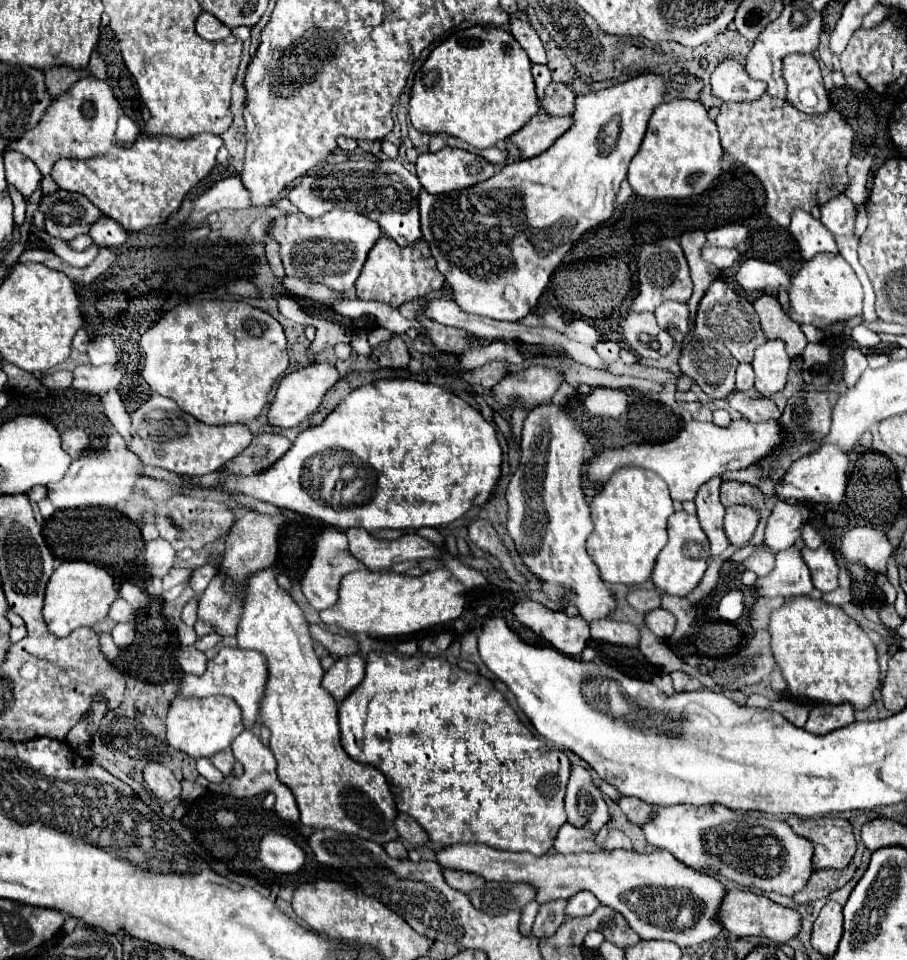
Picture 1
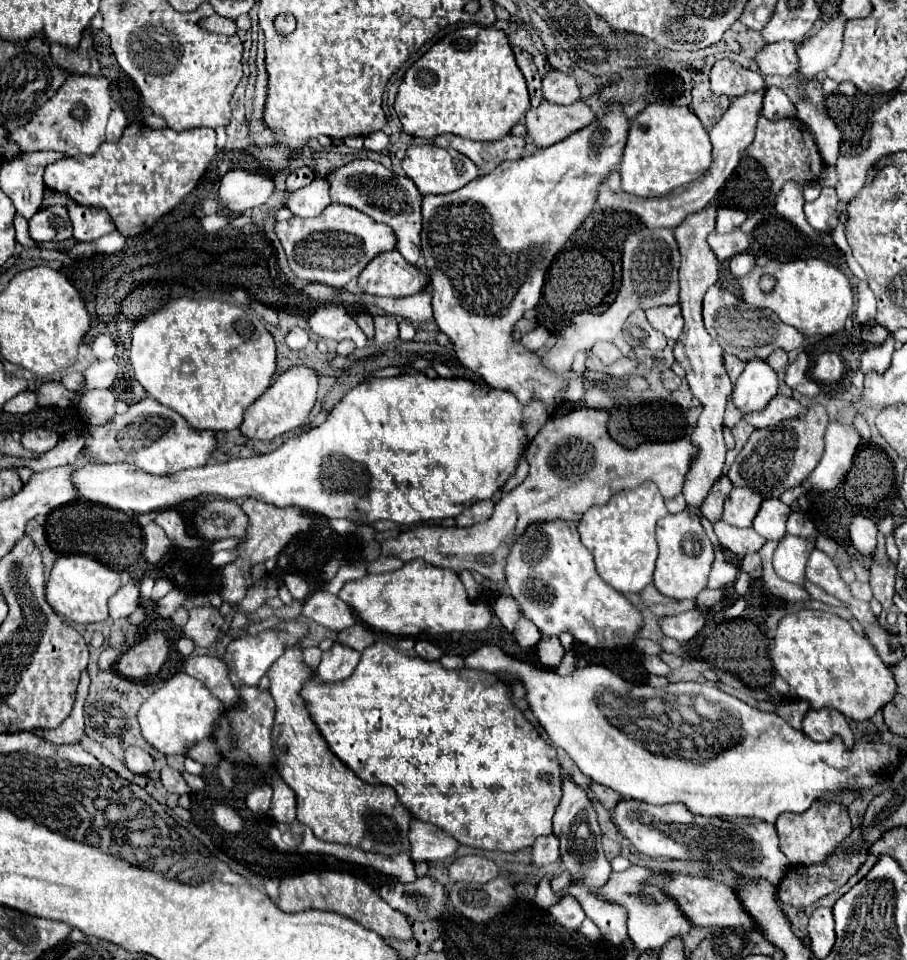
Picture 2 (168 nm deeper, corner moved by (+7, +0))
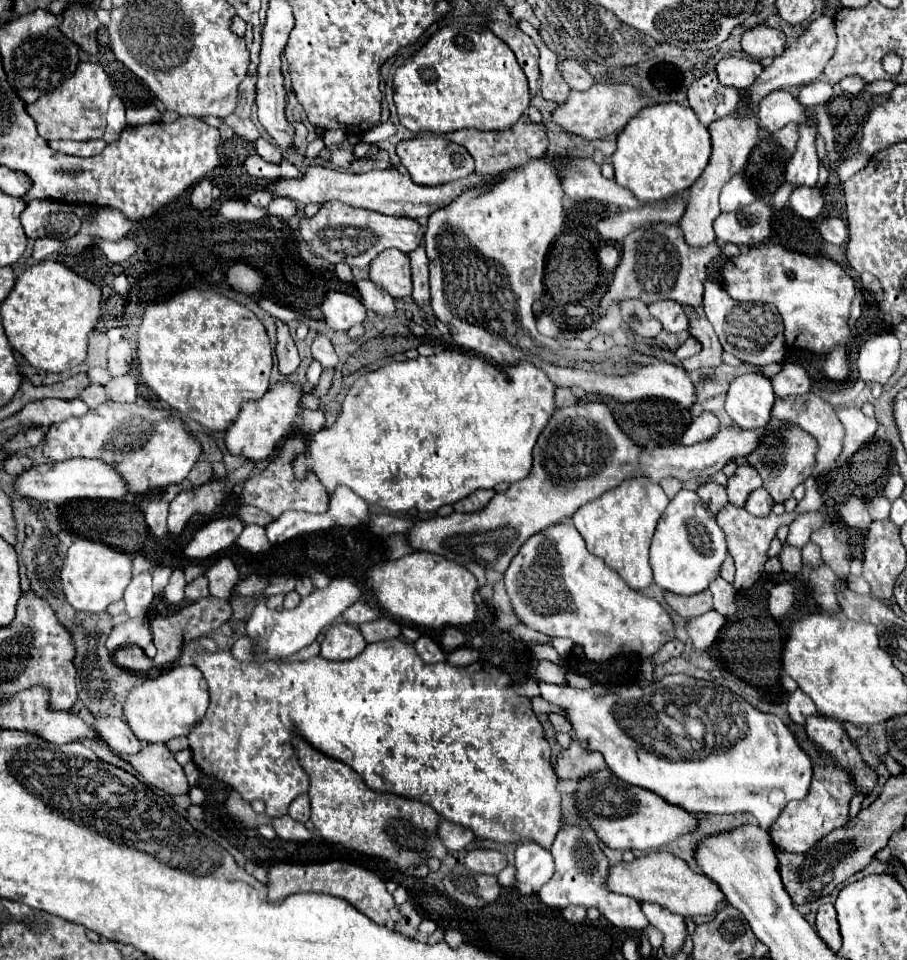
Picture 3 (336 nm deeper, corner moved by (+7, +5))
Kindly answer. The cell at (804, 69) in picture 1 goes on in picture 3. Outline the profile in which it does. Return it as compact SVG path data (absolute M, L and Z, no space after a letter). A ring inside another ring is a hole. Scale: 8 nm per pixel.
M756 25L752 29L746 29L742 35L742 51L750 55L752 59L764 59L764 57L776 57L784 51L786 35L782 29L774 29L768 25Z

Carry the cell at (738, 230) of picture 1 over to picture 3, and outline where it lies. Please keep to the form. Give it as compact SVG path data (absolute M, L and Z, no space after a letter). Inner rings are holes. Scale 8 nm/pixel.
M736 173L720 191L720 209L722 211L736 211L742 209L744 205L750 205L754 201L754 193L748 185L748 181L744 179L744 173Z

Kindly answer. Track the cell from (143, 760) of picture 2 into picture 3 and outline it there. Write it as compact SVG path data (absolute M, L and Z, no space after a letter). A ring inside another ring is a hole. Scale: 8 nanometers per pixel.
M98 715L94 717L94 729L102 735L102 739L106 739L106 743L114 749L114 751L122 751L122 753L136 753L136 749L140 749L140 741L136 741L134 733L128 729L126 721L118 719L118 717L106 717L106 715Z

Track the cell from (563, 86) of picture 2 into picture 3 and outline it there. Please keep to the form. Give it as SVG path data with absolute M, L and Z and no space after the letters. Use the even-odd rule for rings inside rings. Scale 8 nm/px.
M566 59L566 61L560 61L558 63L558 69L562 71L562 77L564 81L572 87L572 89L578 89L578 91L584 91L584 89L590 89L596 79L586 71L584 65L580 65L578 61L572 61L572 59Z

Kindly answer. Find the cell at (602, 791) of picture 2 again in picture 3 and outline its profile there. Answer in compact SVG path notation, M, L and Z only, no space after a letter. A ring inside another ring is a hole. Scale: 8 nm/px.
M572 739L570 747L562 749L556 757L554 763L554 771L558 775L558 779L570 779L570 781L580 781L580 777L584 777L584 773L602 769L604 757L600 757L598 751L588 751L588 745Z

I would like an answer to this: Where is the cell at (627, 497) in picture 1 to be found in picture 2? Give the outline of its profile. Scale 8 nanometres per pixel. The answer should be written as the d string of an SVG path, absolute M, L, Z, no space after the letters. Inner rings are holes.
M644 482L634 490L622 490L620 494L614 494L608 504L586 510L578 522L578 532L582 544L594 554L600 578L618 592L642 592L652 582L654 562L658 558L654 528L666 514L664 498L654 482Z

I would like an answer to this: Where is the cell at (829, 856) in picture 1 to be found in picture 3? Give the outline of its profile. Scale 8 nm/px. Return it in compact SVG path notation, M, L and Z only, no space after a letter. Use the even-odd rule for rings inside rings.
M808 717L806 735L818 747L818 759L814 761L814 767L818 769L814 769L810 791L802 801L788 803L768 831L774 847L790 853L806 853L830 831L842 827L848 821L850 799L856 791L866 797L878 783L878 775L860 757L856 745L848 739L840 723L828 717Z

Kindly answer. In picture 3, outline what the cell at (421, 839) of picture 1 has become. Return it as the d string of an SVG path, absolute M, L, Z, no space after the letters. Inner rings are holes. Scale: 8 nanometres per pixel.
M442 821L440 823L440 839L444 841L444 845L450 849L450 851L460 851L464 849L466 845L470 845L474 841L474 833L458 823L452 823L452 821Z

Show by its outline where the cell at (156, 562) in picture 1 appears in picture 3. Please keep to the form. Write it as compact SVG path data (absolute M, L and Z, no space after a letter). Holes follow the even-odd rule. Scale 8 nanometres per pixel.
M152 501L146 507L146 523L152 529L156 537L164 537L168 533L166 529L166 517L168 517L168 501Z

